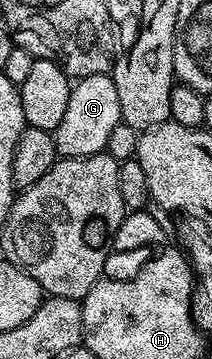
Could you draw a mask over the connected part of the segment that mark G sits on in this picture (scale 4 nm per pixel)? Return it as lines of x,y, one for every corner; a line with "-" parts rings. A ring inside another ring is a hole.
87,74
91,75
72,86
65,117
53,132
57,153
65,159
104,154
107,142
115,138
115,131
121,126
121,101
117,101
117,85
111,80
110,74

